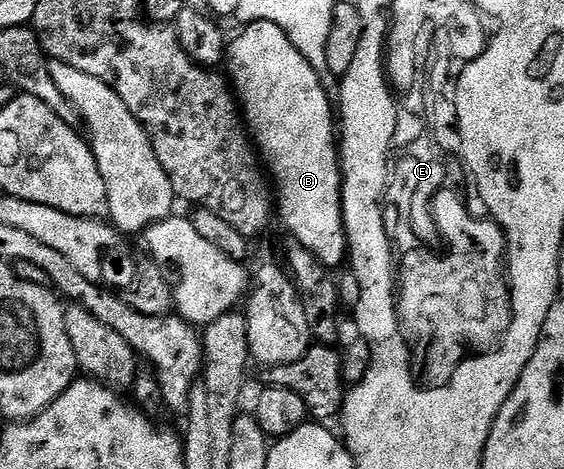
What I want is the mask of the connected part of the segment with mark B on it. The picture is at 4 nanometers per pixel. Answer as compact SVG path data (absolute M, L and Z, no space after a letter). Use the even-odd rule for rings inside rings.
M250 23L240 30L241 35L234 39L232 36L227 43L227 75L251 142L275 184L275 207L279 219L281 215L296 243L315 253L324 267L337 269L341 262L346 262L349 242L341 208L341 157L339 135L335 130L335 107L329 104L332 103L331 96L321 84L321 76L307 65L307 57L291 45L279 25Z

